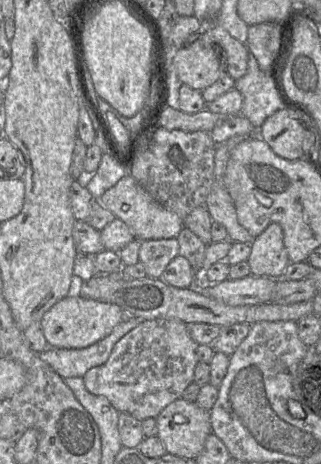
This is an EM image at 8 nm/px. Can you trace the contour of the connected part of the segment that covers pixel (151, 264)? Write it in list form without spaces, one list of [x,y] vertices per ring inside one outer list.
[[[177,238],[141,241],[139,261],[144,265],[147,277],[160,278],[167,265],[179,255]]]

